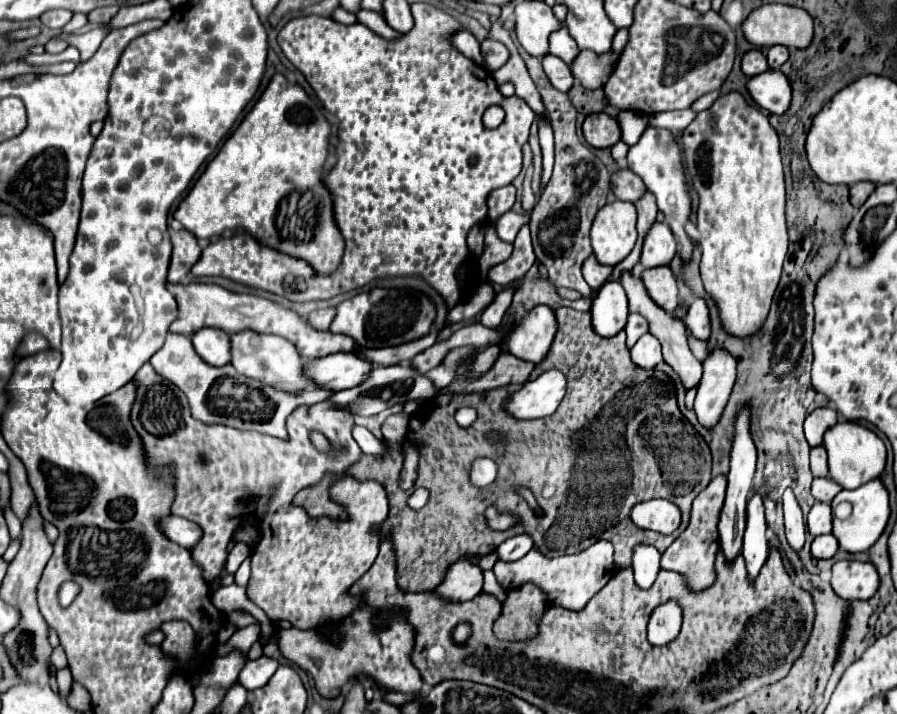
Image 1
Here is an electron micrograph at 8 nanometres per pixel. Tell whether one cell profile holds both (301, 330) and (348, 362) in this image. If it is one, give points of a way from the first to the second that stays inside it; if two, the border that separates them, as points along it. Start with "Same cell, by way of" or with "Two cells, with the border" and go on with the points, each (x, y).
Two cells, with the border (305, 360), (323, 359), (328, 355), (333, 355), (341, 352), (358, 352)

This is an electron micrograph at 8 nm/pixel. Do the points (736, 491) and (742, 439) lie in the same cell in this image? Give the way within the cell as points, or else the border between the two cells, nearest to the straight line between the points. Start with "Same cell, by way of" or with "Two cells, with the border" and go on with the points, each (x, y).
Same cell, by way of (737, 465)

